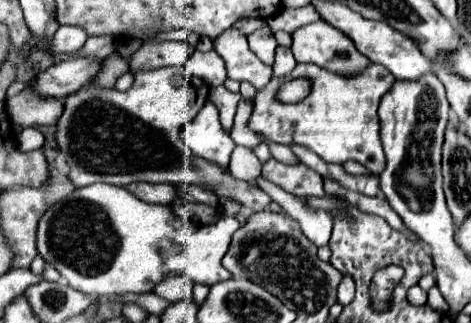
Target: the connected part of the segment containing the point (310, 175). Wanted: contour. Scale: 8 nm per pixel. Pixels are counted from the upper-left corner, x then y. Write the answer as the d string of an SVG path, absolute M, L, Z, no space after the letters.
M270 159L268 163L262 165L262 175L266 179L270 179L272 183L280 185L284 191L294 193L298 197L304 197L304 195L322 197L324 195L322 177L314 169L308 169L302 163L300 165L284 165L284 163L278 163L276 159Z

